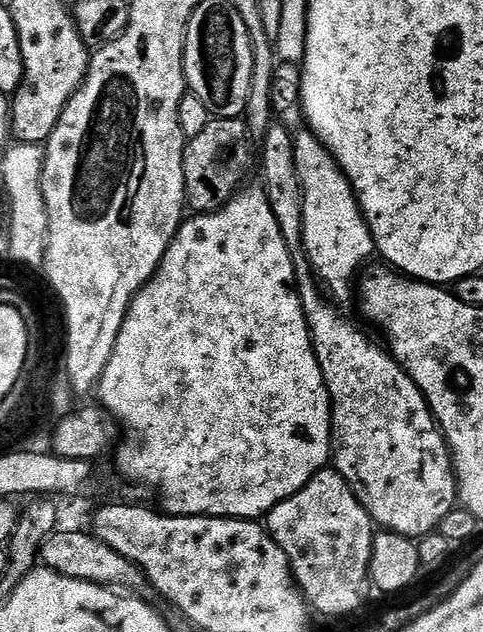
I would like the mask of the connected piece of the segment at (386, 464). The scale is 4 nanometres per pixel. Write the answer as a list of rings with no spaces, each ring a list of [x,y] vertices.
[[[273,125],[263,135],[262,143],[264,148],[261,151],[259,148],[258,151],[258,171],[260,167],[264,174],[262,186],[268,195],[270,209],[274,209],[274,221],[278,221],[278,229],[282,229],[282,237],[292,254],[292,264],[296,270],[296,292],[300,294],[312,348],[318,357],[318,365],[322,369],[324,384],[332,402],[334,470],[350,485],[377,528],[407,535],[413,541],[419,540],[419,535],[435,532],[440,522],[457,506],[456,470],[452,467],[452,452],[449,451],[444,432],[438,429],[437,421],[418,385],[414,385],[411,377],[383,346],[380,348],[378,344],[371,343],[346,316],[335,311],[337,308],[330,302],[329,296],[313,274],[308,255],[304,251],[305,192],[298,177],[293,132]]]

